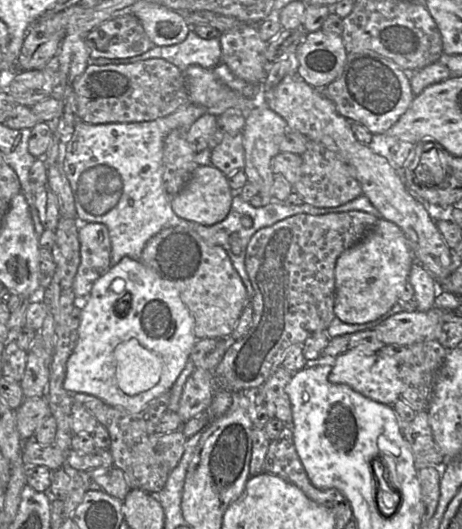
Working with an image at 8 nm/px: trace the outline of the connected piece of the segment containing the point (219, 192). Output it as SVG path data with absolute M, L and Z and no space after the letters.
M212 164L199 165L193 172L186 186L174 196L172 208L182 219L201 225L214 225L228 215L233 199L233 190L228 184L228 177Z

